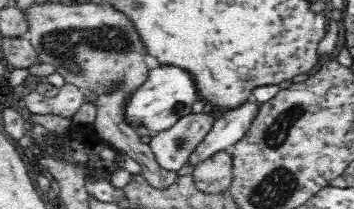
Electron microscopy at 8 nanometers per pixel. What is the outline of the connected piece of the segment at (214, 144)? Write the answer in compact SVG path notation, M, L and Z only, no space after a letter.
M250 98L244 104L224 112L220 118L215 119L208 135L204 137L194 153L190 154L188 164L196 165L200 161L206 161L218 151L230 150L244 137L257 116L260 105L260 102Z

